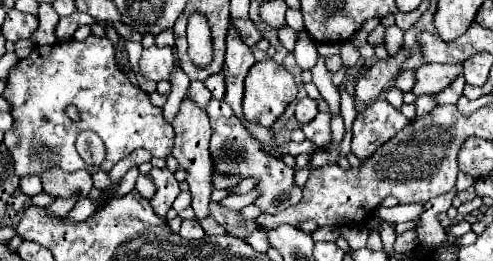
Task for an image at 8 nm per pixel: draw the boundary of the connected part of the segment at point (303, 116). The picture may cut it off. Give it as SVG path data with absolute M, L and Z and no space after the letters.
M311 97L301 99L301 101L297 103L297 107L295 107L295 119L297 119L299 123L309 123L317 113L319 113L319 111L317 111L317 103L315 103L315 99L311 99Z

